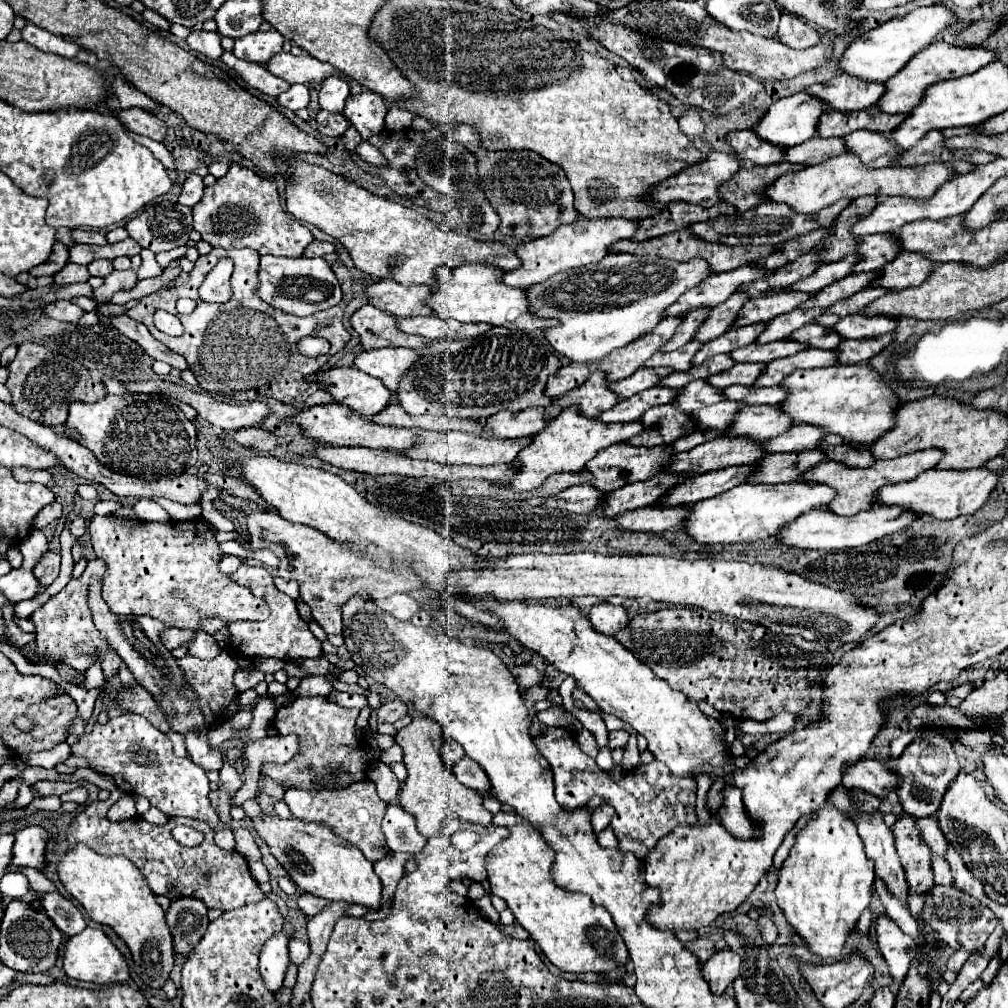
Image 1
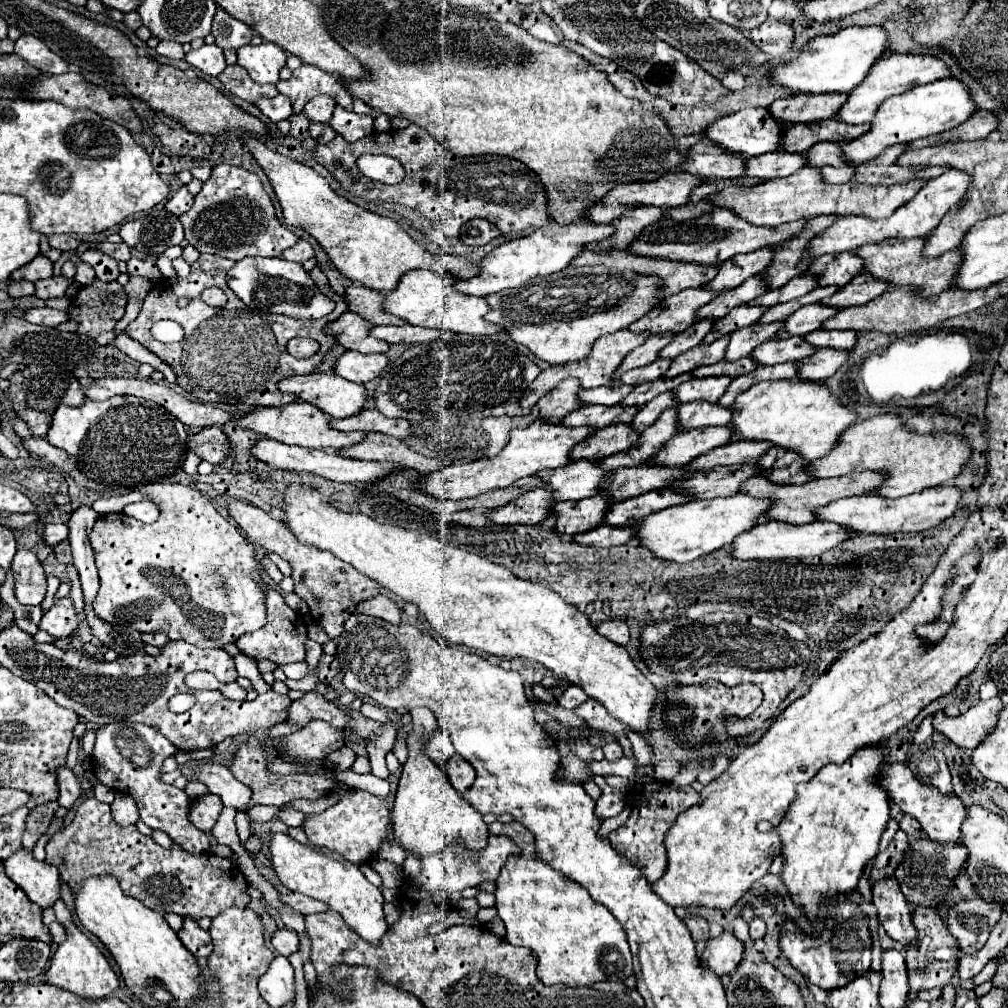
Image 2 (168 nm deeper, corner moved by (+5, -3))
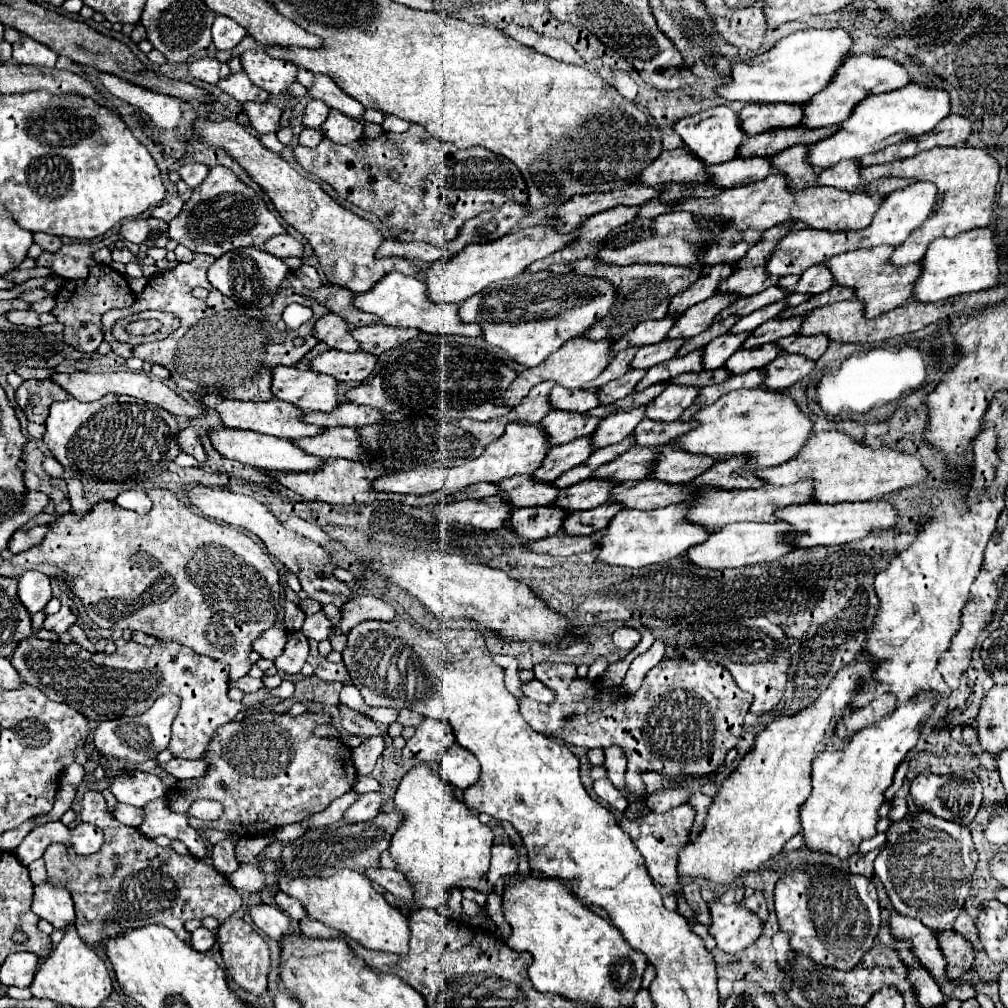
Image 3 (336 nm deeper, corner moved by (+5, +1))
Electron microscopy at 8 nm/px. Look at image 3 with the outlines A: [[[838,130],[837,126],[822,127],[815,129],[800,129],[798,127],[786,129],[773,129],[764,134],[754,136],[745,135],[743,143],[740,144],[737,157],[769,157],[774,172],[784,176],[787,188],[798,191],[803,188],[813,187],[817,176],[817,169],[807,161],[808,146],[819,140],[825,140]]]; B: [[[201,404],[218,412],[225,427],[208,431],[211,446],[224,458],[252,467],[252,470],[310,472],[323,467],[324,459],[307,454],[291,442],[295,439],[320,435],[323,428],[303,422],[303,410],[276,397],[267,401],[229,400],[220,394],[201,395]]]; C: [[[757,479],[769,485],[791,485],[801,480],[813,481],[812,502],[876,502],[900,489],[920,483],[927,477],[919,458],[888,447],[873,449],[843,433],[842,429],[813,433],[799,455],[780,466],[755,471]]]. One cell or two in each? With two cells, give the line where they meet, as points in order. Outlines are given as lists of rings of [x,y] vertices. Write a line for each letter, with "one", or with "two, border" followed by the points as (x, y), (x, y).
A: two, border (807, 146), (801, 143), (791, 145), (769, 157)
B: two, border (225, 427), (249, 429), (290, 440)
C: one

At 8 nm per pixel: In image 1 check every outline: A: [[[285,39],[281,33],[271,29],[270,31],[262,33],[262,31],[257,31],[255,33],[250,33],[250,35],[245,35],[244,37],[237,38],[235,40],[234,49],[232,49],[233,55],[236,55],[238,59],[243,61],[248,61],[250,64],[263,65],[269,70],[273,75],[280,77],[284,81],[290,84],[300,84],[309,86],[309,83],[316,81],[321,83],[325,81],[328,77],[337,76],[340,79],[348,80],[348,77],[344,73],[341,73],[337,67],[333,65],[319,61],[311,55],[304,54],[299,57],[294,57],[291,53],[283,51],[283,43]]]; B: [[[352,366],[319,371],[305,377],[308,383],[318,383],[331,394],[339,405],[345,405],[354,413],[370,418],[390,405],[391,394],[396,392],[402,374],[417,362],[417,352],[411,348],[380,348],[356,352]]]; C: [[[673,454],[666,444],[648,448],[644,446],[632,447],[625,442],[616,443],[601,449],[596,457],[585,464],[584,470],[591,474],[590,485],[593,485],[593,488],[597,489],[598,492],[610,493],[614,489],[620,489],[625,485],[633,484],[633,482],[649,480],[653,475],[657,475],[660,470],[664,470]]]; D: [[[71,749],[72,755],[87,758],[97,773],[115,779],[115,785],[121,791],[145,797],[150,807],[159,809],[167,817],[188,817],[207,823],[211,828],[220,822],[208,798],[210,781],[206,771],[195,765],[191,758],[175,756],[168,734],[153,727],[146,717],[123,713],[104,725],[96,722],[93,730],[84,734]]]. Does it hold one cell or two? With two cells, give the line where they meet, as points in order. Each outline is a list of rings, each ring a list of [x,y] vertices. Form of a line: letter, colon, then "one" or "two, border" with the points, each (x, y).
A: two, border (281, 49), (272, 58), (263, 65)
B: two, border (352, 366), (371, 376), (375, 376), (392, 391)
C: one
D: one

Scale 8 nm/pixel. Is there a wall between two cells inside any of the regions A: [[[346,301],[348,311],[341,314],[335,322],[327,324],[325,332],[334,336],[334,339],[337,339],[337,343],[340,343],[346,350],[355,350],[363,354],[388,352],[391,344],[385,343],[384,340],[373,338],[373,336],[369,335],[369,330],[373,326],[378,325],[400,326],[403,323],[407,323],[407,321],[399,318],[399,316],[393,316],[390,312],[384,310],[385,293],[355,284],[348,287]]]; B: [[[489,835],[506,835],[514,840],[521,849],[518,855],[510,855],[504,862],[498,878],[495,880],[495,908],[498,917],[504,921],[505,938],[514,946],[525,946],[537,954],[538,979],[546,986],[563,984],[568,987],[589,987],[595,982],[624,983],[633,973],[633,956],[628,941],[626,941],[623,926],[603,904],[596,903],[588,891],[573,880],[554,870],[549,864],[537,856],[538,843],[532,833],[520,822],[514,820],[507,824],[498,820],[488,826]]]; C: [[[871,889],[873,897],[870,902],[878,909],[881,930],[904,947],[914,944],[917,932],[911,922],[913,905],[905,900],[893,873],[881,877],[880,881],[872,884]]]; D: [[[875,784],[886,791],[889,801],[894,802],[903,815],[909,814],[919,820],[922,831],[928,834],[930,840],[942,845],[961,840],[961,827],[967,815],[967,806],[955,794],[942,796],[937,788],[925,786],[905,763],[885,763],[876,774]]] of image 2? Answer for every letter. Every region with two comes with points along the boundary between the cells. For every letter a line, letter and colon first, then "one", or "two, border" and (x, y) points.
A: two, border (348, 310), (355, 311), (373, 325)
B: one
C: one
D: one

